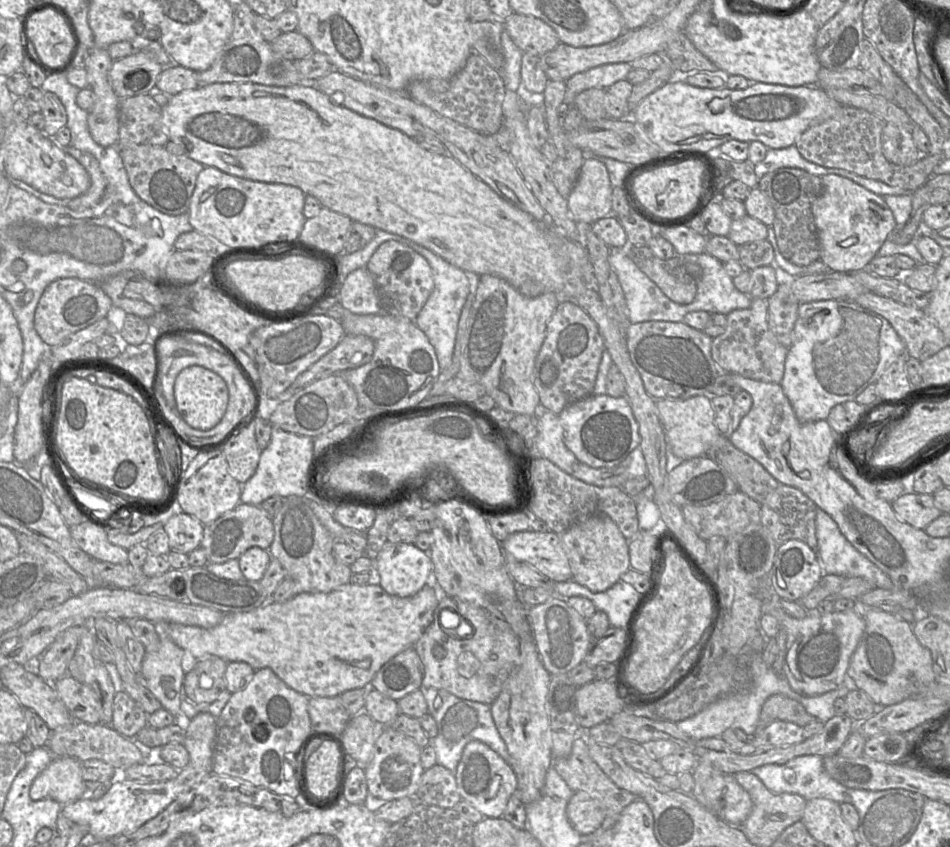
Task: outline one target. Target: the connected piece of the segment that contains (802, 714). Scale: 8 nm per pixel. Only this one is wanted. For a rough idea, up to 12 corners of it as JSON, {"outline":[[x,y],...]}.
{"outline":[[782,694],[767,698],[757,731],[777,720],[805,727],[817,719],[794,699]]}

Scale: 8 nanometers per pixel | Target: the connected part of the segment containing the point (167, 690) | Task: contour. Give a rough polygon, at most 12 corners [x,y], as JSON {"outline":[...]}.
{"outline":[[161,634],[146,652],[144,686],[173,716],[185,675],[182,648]]}

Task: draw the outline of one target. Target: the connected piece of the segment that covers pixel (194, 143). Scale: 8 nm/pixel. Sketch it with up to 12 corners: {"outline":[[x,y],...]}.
{"outline":[[315,87],[162,106],[205,167],[280,183],[526,297],[581,241]]}

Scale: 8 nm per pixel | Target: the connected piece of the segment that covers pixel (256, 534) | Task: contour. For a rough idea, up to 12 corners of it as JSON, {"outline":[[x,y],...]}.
{"outline":[[240,503],[204,525],[207,563],[238,559],[269,549],[270,517]]}

